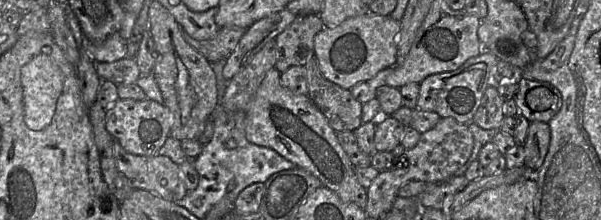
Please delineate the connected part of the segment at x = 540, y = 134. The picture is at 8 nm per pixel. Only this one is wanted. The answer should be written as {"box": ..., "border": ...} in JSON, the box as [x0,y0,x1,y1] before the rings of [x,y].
{"box":[522,122,550,172],"border":[[[532,122],[529,124],[527,137],[522,145],[525,151],[524,166],[535,172],[543,164],[550,144],[548,123]]]}

